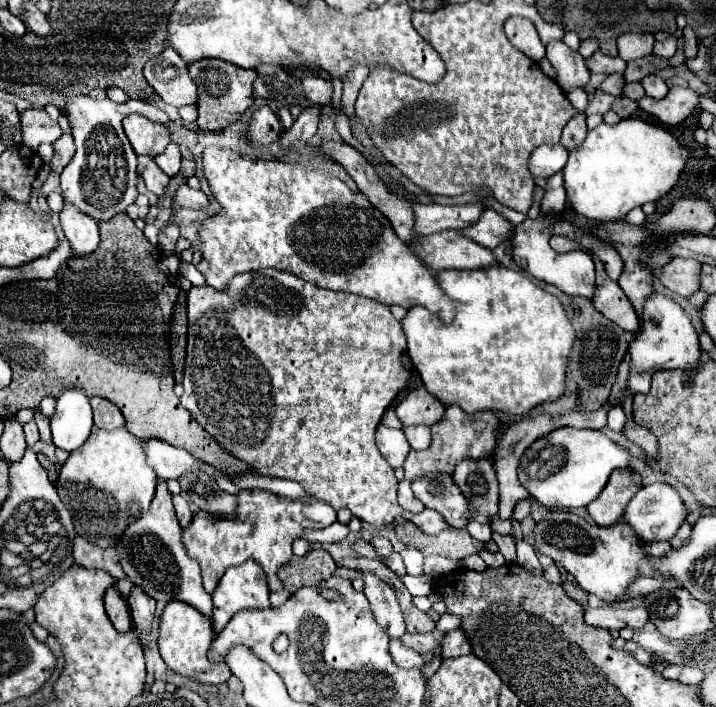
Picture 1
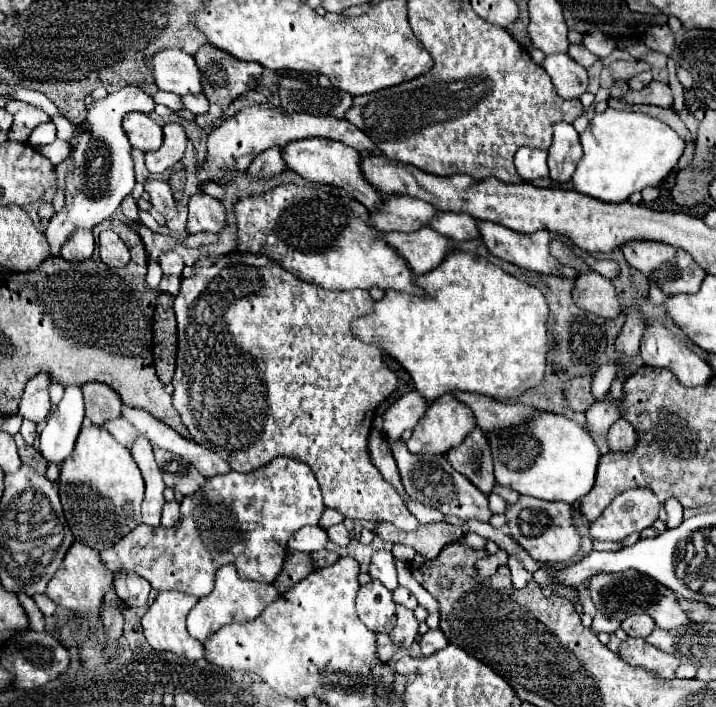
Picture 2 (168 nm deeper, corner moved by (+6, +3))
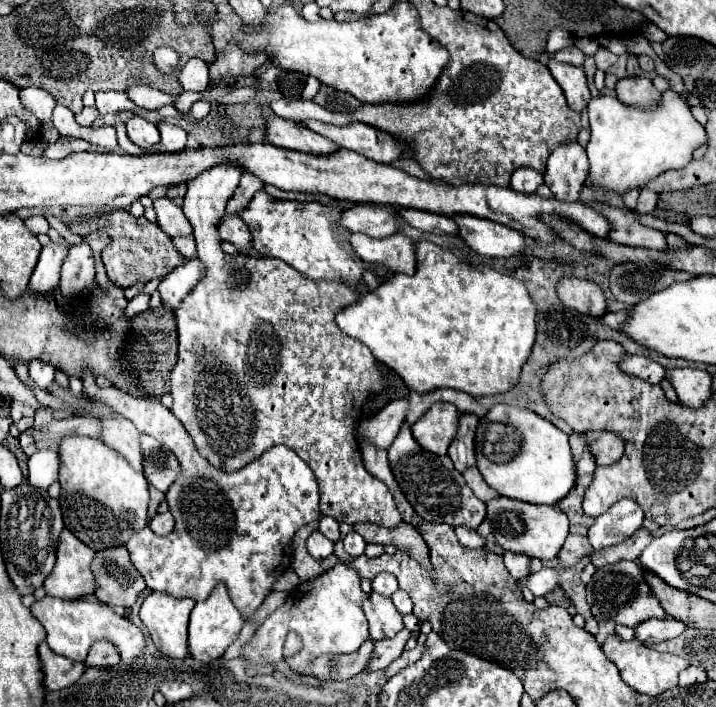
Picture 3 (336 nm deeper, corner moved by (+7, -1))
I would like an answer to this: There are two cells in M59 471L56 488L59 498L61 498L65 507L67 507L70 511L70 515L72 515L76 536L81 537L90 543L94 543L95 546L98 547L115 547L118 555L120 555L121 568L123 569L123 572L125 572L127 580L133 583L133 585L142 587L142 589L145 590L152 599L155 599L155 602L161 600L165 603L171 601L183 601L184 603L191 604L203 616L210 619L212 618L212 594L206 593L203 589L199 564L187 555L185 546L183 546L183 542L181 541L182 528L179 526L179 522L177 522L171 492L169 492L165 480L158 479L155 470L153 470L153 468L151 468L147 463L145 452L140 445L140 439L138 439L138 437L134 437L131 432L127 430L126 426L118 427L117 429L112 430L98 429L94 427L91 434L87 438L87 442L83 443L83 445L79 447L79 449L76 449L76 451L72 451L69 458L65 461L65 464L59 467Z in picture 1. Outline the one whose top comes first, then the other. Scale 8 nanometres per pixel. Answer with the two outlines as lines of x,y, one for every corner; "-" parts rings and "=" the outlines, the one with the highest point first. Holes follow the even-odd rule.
126,426
112,430
94,427
87,442
72,451
59,471
56,488
59,498
72,515
76,536
102,548
115,547
116,543
120,543
127,527
149,510
158,480
155,470
147,463
140,439
134,437
=
158,479
155,495
148,511
127,527
116,550
126,578
157,601
183,601
195,607
200,614
212,618
212,594
203,589
201,569
197,561
187,555
182,540
182,528
177,522
172,495
167,483

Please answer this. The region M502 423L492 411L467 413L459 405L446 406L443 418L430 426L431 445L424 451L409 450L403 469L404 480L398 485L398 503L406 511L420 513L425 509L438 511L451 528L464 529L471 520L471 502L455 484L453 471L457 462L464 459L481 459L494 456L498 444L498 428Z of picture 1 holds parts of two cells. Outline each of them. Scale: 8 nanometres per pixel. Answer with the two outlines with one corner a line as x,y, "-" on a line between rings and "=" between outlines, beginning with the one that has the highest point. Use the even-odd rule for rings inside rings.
459,405
446,406
443,418
438,423
430,426
432,435
431,445
424,451
409,450
405,458
403,469
405,470
404,480
398,485
398,503
406,511
411,513
420,513
425,509
412,491
411,482
415,478
438,474
453,474
457,462
464,459
481,459
485,456
494,456
494,449
498,444
498,428
502,423
492,411
476,411
476,413
467,413
=
452,474
426,475
415,478
411,488
421,503
438,511
451,528
464,529
471,520
471,502
455,484

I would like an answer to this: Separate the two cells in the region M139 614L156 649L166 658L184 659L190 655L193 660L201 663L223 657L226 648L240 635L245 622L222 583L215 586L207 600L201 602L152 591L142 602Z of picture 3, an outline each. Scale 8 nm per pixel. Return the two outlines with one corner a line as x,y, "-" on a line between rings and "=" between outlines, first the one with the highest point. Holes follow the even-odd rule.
220,583
215,586
207,600
197,602
189,617
188,655
197,662
208,663
224,656
226,648
240,635
244,625
240,610
229,596
228,589
=
155,591
148,594
142,602
139,618
149,632
156,649
166,658
173,660
187,657
189,617
196,603
193,598
179,598

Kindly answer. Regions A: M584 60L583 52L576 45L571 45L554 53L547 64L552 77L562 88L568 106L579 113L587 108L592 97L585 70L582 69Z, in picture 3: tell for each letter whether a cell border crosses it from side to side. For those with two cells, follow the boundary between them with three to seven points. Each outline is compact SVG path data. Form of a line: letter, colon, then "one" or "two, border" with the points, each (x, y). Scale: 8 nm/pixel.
A: two, border (551, 59), (566, 63), (581, 66)

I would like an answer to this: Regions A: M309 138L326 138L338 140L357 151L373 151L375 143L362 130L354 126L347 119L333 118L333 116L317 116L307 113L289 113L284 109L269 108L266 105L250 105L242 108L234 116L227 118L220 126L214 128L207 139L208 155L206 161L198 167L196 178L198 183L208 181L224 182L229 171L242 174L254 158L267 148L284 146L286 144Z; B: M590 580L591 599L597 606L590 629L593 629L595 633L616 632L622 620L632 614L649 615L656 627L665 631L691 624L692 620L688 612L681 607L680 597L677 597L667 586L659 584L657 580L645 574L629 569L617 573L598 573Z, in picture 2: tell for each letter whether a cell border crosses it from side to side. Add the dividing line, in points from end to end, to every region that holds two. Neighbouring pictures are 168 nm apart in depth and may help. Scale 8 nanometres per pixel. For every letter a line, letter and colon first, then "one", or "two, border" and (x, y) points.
A: one
B: one

